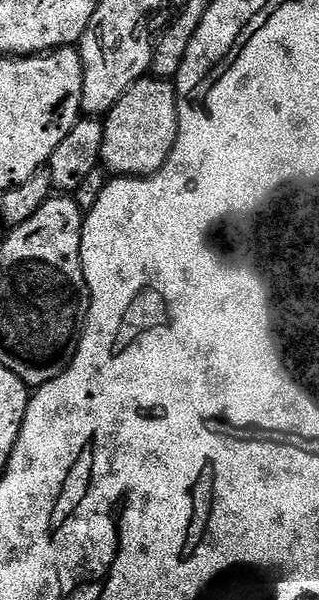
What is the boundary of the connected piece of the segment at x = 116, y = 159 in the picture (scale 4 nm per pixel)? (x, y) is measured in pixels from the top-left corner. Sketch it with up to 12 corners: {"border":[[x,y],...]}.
{"border":[[140,78],[105,114],[101,164],[150,177],[178,138],[173,80]]}

